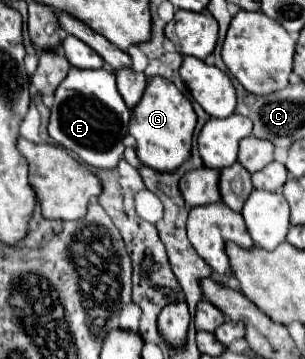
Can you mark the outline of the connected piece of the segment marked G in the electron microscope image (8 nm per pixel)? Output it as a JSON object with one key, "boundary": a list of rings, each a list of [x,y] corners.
{"boundary":[[[154,77],[150,79],[142,99],[132,109],[134,121],[130,123],[130,135],[136,137],[138,159],[162,173],[176,171],[188,157],[192,149],[192,133],[196,127],[196,113],[192,103],[176,89],[170,79]]]}

